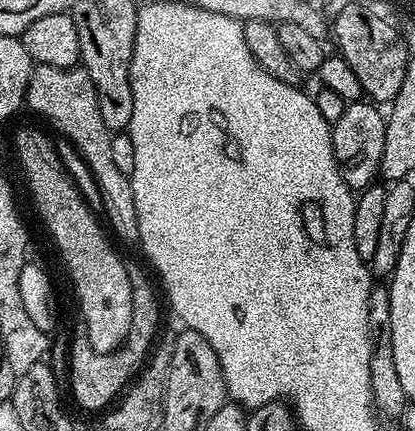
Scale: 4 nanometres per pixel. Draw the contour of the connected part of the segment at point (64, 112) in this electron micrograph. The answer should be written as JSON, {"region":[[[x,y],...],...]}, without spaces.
{"region":[[[49,64],[32,65],[25,106],[28,111],[31,109],[33,113],[40,114],[45,121],[52,122],[60,130],[59,134],[70,142],[83,158],[100,190],[100,198],[103,201],[101,214],[105,222],[107,217],[106,225],[109,230],[111,225],[110,233],[123,242],[138,243],[139,225],[131,179],[128,174],[121,172],[121,168],[117,168],[117,163],[113,161],[113,132],[105,128],[105,120],[101,120],[97,92],[86,70],[79,66],[53,68]]]}

